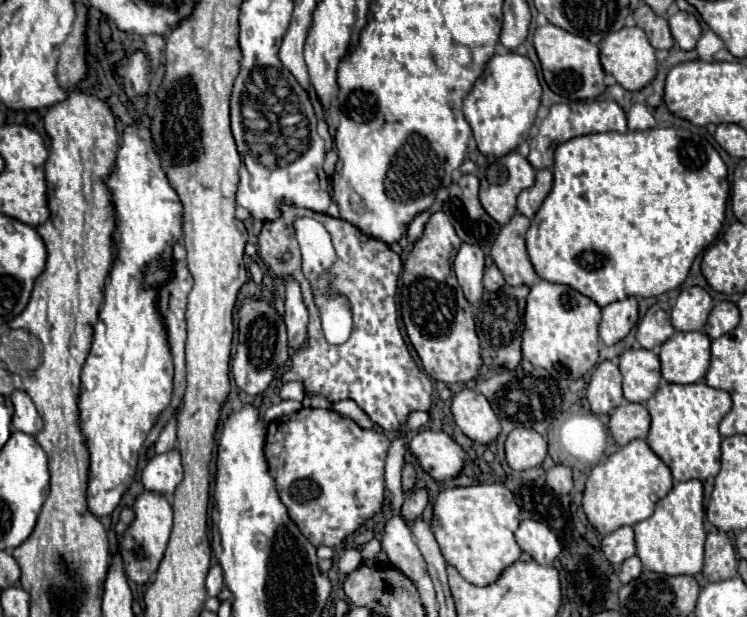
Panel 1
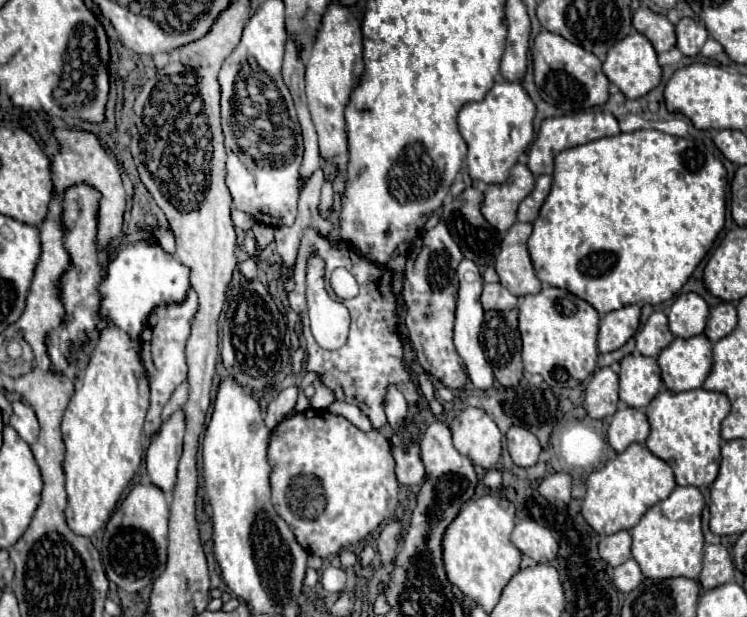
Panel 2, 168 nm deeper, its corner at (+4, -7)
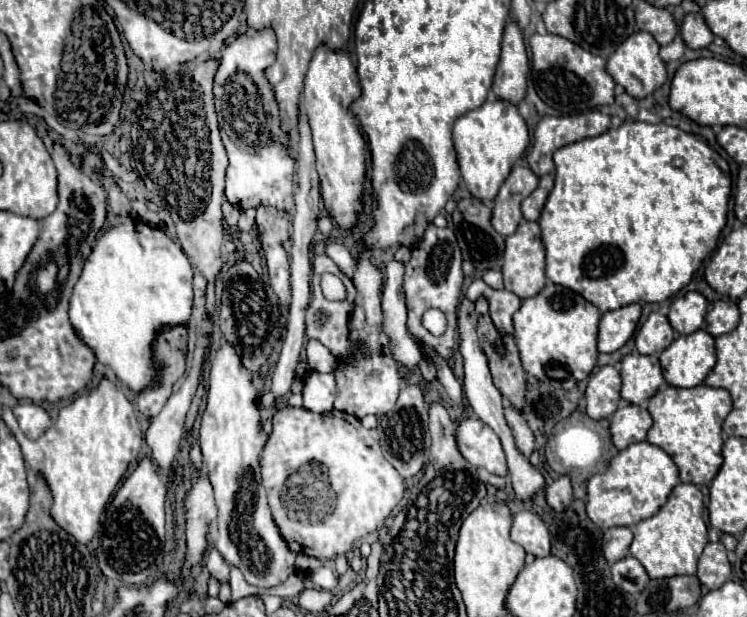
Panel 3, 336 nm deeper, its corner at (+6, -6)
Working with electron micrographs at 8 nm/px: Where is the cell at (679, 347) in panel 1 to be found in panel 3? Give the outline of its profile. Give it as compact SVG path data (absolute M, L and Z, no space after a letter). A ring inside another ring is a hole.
M705 330L679 336L661 352L659 360L663 376L671 386L699 386L715 366L715 338Z

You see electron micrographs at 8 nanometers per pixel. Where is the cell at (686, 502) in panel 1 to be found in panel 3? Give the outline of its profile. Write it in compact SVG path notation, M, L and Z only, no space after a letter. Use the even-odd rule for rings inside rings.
M679 484L675 490L669 494L669 500L661 510L647 518L641 520L639 524L633 526L633 544L631 544L631 554L645 566L647 574L651 578L671 578L671 576L683 576L683 574L695 574L697 572L697 560L709 542L707 538L707 526L703 522L703 496L695 484Z

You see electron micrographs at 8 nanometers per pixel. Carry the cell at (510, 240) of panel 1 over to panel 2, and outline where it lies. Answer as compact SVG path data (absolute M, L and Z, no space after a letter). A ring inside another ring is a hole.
M517 221L501 241L501 253L495 259L495 271L501 279L501 285L517 297L537 293L541 289L541 281L533 271L527 251L531 229L531 223Z

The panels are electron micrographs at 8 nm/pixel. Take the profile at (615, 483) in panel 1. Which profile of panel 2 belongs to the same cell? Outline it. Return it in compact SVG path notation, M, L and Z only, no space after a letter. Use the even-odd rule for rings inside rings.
M633 443L615 459L607 461L601 469L593 471L587 477L587 495L581 505L581 515L599 535L611 535L613 531L629 531L653 505L667 499L673 489L673 469L643 445Z

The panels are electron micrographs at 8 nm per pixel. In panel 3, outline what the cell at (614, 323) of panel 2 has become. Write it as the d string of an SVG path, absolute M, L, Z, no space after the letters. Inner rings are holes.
M629 304L613 312L605 312L599 324L599 352L619 350L635 332L641 318L641 304Z

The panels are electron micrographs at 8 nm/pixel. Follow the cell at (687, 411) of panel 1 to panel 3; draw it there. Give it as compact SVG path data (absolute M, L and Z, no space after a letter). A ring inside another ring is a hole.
M699 384L695 388L673 388L673 386L663 386L651 400L649 400L649 414L653 416L653 426L647 432L647 442L663 448L673 462L679 468L681 482L691 482L691 484L709 484L715 474L719 472L723 464L721 448L723 448L723 432L721 424L725 416L731 412L731 394L723 388L711 388L707 384Z

